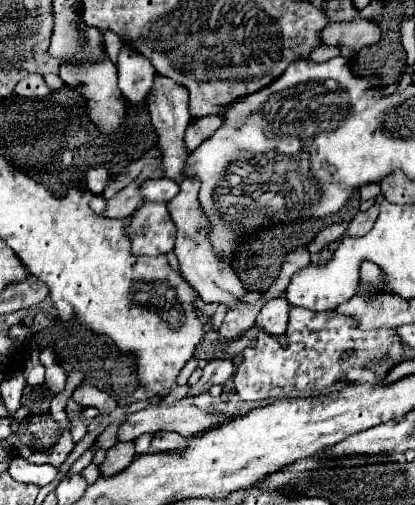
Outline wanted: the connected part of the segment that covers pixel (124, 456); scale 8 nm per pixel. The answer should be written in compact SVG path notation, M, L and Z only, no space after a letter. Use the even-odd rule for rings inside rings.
M118 443L112 449L108 449L106 453L106 461L100 465L102 475L116 475L118 471L126 469L130 465L130 461L134 461L136 457L136 449L134 443Z

